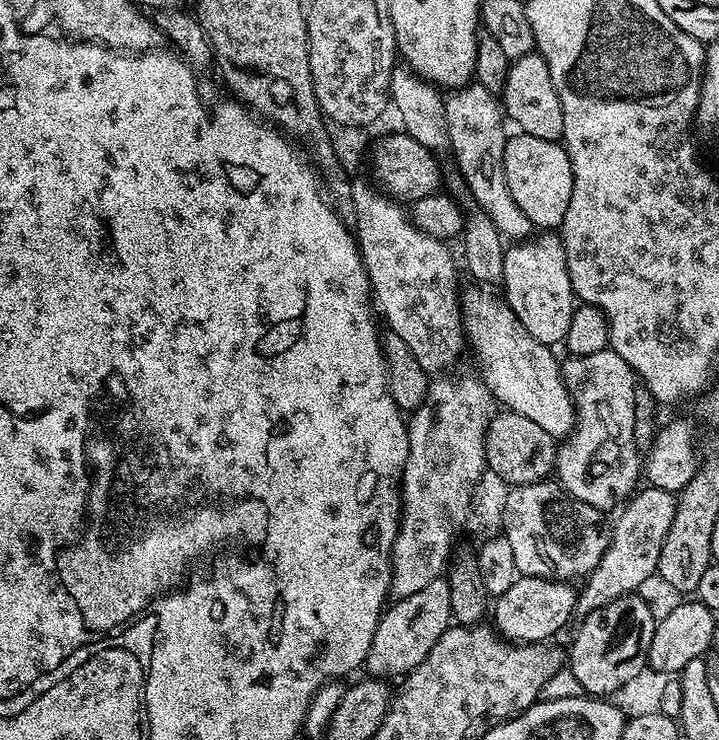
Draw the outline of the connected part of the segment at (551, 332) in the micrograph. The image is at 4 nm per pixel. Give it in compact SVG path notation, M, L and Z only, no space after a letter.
M536 234L513 243L505 251L502 296L508 301L510 310L514 310L518 322L530 330L534 339L549 346L563 342L578 301L572 290L564 244L559 235Z

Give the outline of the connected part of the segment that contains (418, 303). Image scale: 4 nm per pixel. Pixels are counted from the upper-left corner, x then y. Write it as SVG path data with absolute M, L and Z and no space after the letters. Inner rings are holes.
M353 179L352 186L352 210L354 213L354 235L356 243L360 246L360 256L364 260L364 269L368 272L368 284L372 287L372 298L375 307L378 309L379 315L388 323L387 327L394 334L398 334L398 338L402 338L402 342L406 342L406 346L410 349L410 354L414 354L414 358L418 358L418 366L422 366L424 371L429 374L440 374L445 370L452 370L456 364L456 359L460 356L460 350L466 346L466 337L464 334L464 322L460 314L460 297L458 288L456 292L456 264L458 268L458 260L452 257L452 252L448 249L449 245L443 240L434 238L430 234L426 234L415 222L412 221L411 215L406 211L403 203L397 202L389 198L383 191L377 190L371 183L363 184L362 181Z

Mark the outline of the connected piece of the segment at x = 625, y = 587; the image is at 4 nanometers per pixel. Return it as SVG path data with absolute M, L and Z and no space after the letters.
M644 486L623 508L616 525L611 525L607 550L602 554L596 569L583 581L584 589L579 589L575 611L577 617L584 617L591 611L606 607L608 603L623 601L625 597L639 593L639 588L651 576L657 575L662 542L666 542L666 530L670 530L670 522L674 522L676 496L661 488Z

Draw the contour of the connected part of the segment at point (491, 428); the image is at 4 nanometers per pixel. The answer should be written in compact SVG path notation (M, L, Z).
M497 411L484 433L484 459L487 471L498 474L509 486L539 484L553 475L556 466L557 441L542 426L522 418L522 414Z

